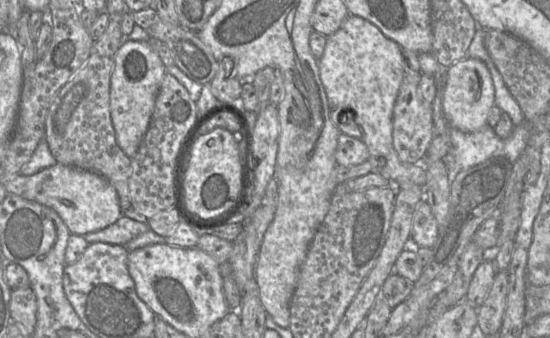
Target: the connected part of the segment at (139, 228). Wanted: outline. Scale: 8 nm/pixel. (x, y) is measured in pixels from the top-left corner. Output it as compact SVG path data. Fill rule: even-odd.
M122 215L112 225L102 230L88 233L84 235L84 238L89 244L102 242L111 245L124 246L132 239L145 233L148 229L148 224L132 220Z

